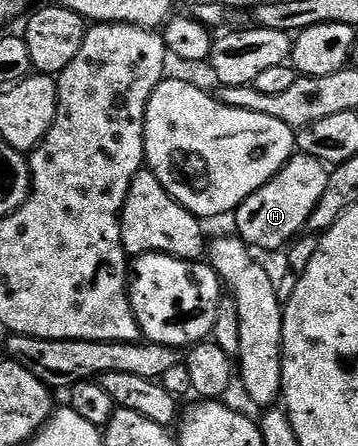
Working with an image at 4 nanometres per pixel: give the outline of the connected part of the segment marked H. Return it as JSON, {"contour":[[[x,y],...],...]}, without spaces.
{"contour":[[[302,155],[292,156],[272,181],[239,204],[233,214],[238,236],[255,251],[290,246],[306,230],[309,215],[313,215],[321,195],[325,195],[328,176],[328,166],[323,162]]]}

